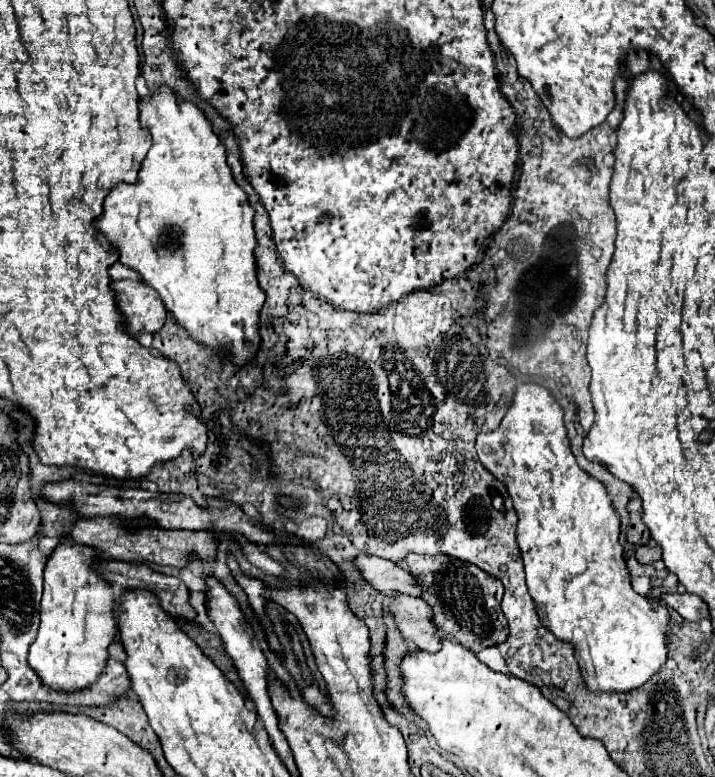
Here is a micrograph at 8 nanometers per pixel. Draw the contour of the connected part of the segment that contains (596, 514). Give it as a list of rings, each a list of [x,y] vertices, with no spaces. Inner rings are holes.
[[[520,384],[512,406],[498,430],[480,434],[476,450],[480,462],[506,484],[518,514],[516,542],[522,552],[526,582],[536,604],[536,614],[550,632],[576,648],[576,660],[584,684],[592,692],[632,692],[644,686],[668,660],[670,614],[664,604],[650,604],[634,592],[630,572],[618,544],[620,520],[612,512],[612,500],[604,486],[588,476],[578,464],[566,438],[562,408],[554,396],[538,384]]]

